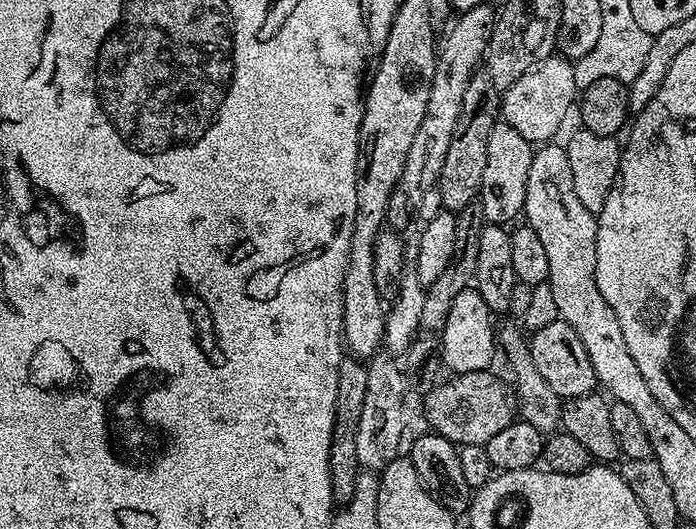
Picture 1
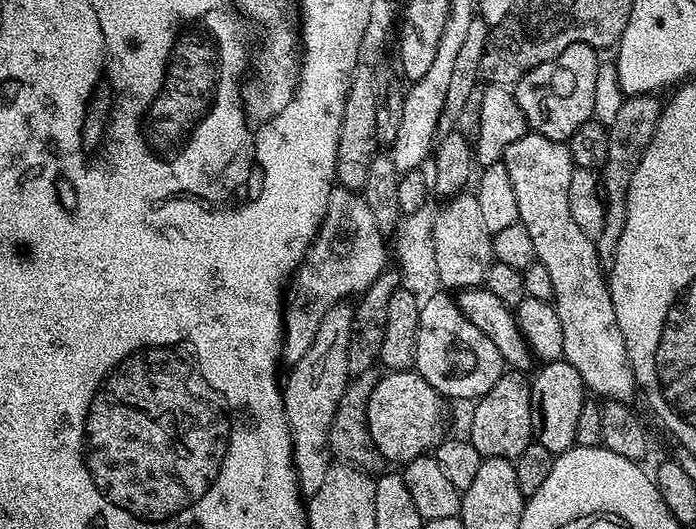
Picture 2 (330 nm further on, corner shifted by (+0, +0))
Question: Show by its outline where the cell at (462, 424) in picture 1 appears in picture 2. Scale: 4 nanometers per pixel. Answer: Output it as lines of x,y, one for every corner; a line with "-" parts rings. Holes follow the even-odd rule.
415,370
385,371
381,375
378,386
374,386
374,392
368,399
366,418
370,438
374,438
374,446
389,465
409,464
414,458
431,453
445,439
444,427
448,424
448,412
444,404
445,397

